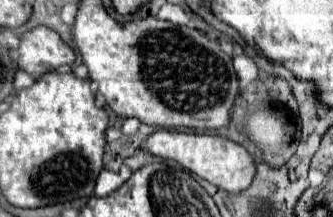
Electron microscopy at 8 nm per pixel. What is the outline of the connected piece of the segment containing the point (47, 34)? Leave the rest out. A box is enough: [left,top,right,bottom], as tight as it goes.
[17,25,75,77]

